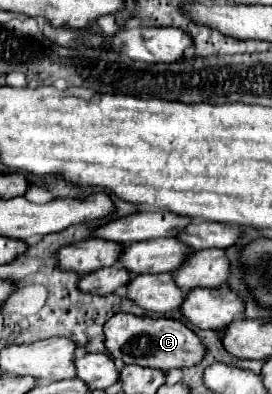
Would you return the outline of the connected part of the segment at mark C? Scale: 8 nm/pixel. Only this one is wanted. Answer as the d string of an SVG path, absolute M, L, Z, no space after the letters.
M117 312L105 324L105 348L123 364L137 364L157 370L171 370L171 368L189 368L191 364L201 362L203 358L203 344L195 332L191 332L181 320L165 318L165 316L135 316Z

